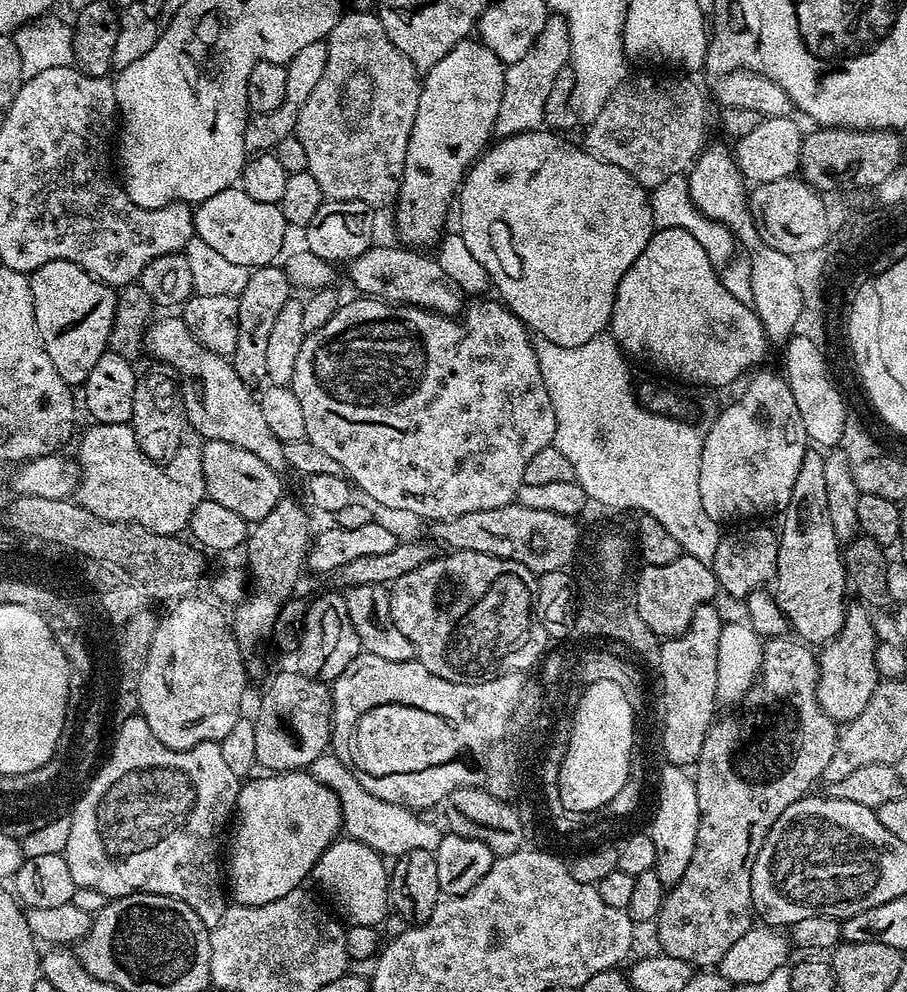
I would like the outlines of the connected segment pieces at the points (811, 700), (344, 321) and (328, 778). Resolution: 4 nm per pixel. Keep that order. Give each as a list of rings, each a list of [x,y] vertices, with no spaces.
[[[787,635],[777,636],[769,639],[764,646],[764,661],[760,667],[760,675],[756,677],[755,684],[748,691],[748,695],[742,701],[745,716],[724,716],[713,723],[712,728],[706,734],[706,742],[702,742],[702,754],[694,765],[694,779],[698,790],[698,810],[700,811],[700,821],[698,822],[698,838],[694,846],[694,858],[690,858],[690,866],[686,866],[686,874],[674,885],[667,889],[662,910],[657,914],[654,921],[656,928],[656,940],[660,943],[659,951],[672,958],[682,958],[684,962],[692,964],[693,969],[708,970],[719,965],[720,961],[726,957],[726,952],[730,946],[742,938],[747,931],[754,927],[754,913],[752,911],[752,871],[754,870],[754,858],[758,858],[758,850],[762,850],[762,842],[766,842],[766,834],[782,818],[782,810],[786,806],[794,806],[804,796],[813,791],[812,788],[824,775],[826,766],[830,766],[830,758],[834,758],[836,749],[836,737],[838,735],[837,721],[831,720],[822,710],[822,706],[816,701],[816,683],[820,673],[820,665],[817,655],[807,643],[799,639],[791,638]]]
[[[371,298],[355,299],[349,304],[341,303],[337,312],[320,330],[305,335],[298,362],[294,362],[290,387],[302,406],[302,418],[306,421],[305,437],[314,442],[318,450],[330,454],[330,458],[338,462],[341,473],[359,491],[361,488],[373,505],[381,504],[392,512],[409,512],[427,522],[435,522],[458,518],[474,510],[494,510],[494,506],[513,503],[517,490],[524,483],[530,458],[534,458],[538,450],[553,447],[556,438],[554,402],[550,402],[550,390],[546,390],[546,382],[542,382],[542,369],[538,366],[538,354],[530,329],[496,298],[479,301],[480,316],[465,315],[463,318],[444,316],[440,312],[415,308],[409,304],[388,304],[384,300]]]
[[[333,752],[320,755],[310,766],[314,778],[323,781],[328,788],[334,789],[343,810],[343,829],[353,840],[368,845],[381,856],[399,858],[414,850],[430,850],[436,852],[443,829],[439,829],[434,823],[420,818],[419,813],[413,809],[398,806],[397,803],[385,802],[370,794],[357,782],[357,776],[352,770],[337,758]]]

